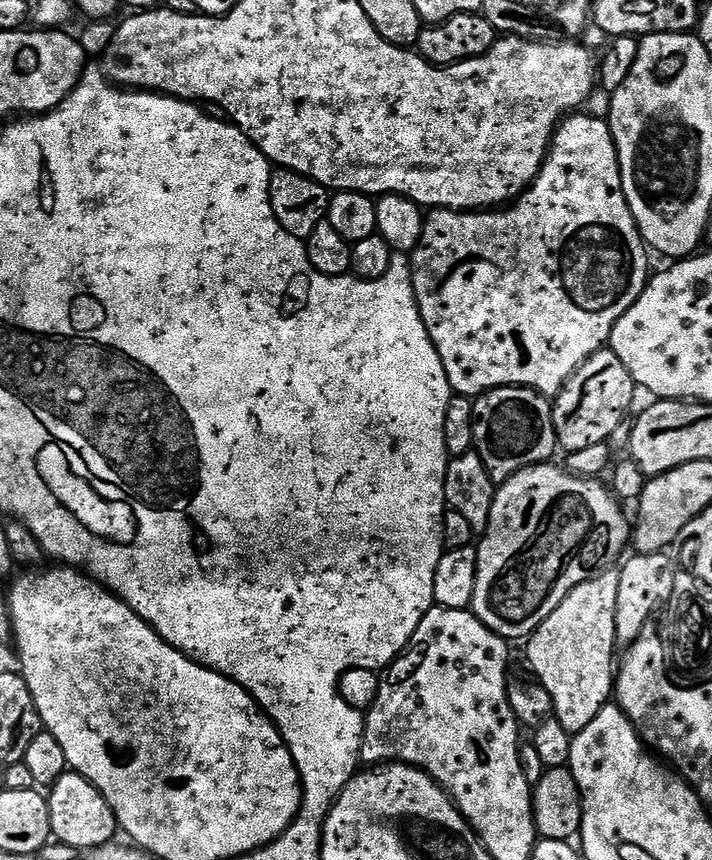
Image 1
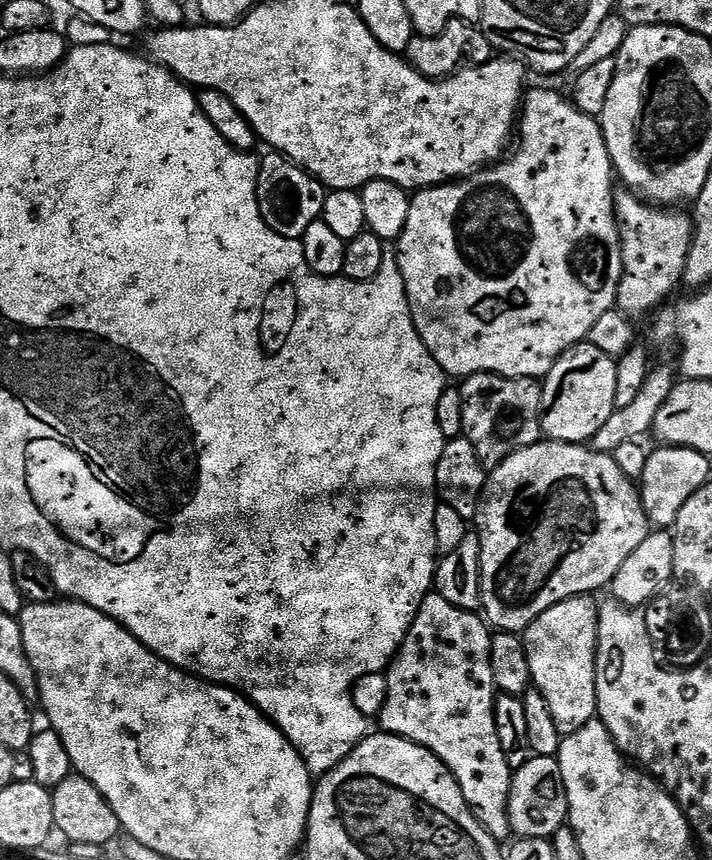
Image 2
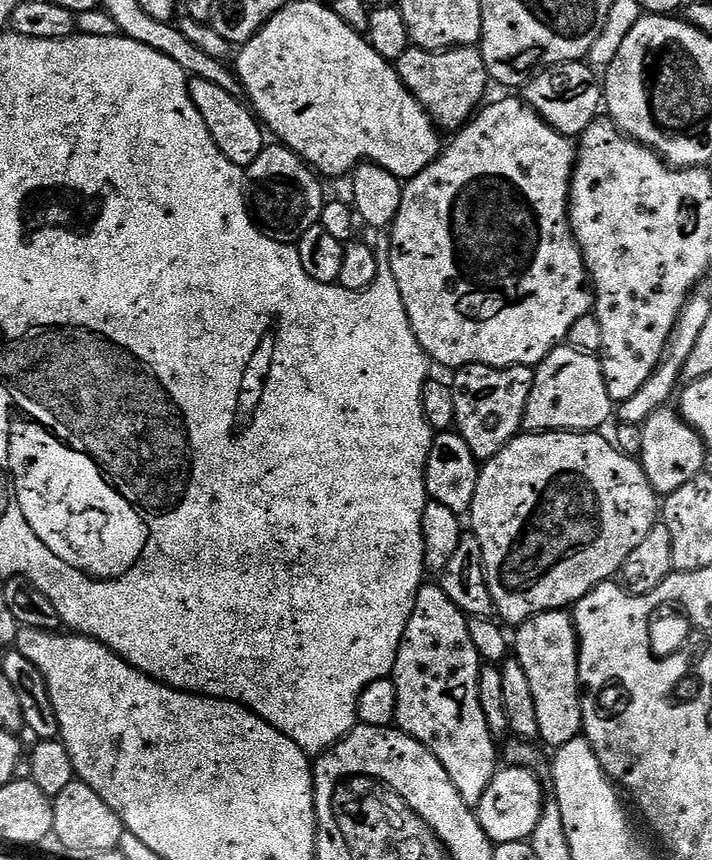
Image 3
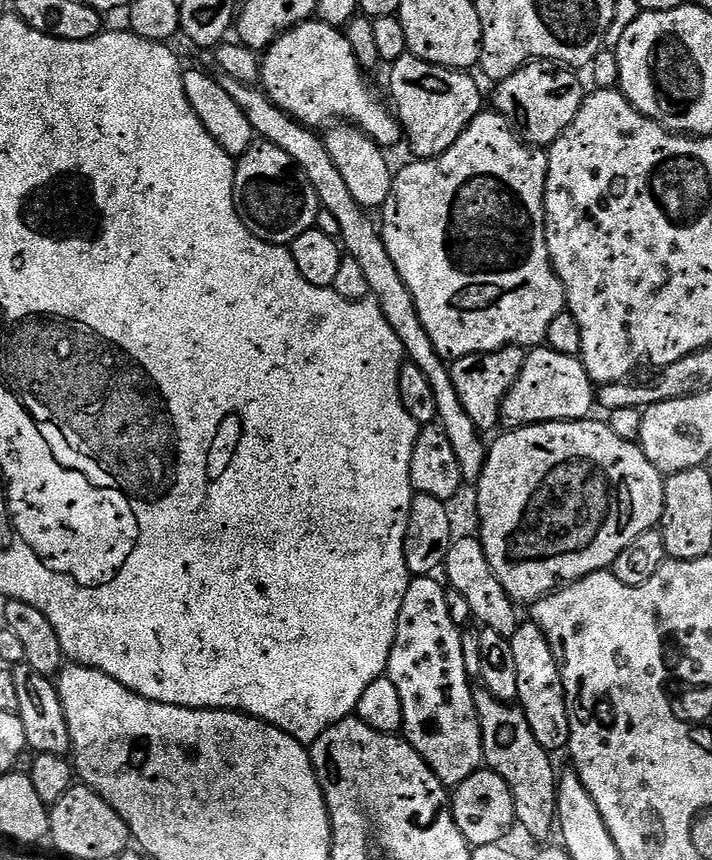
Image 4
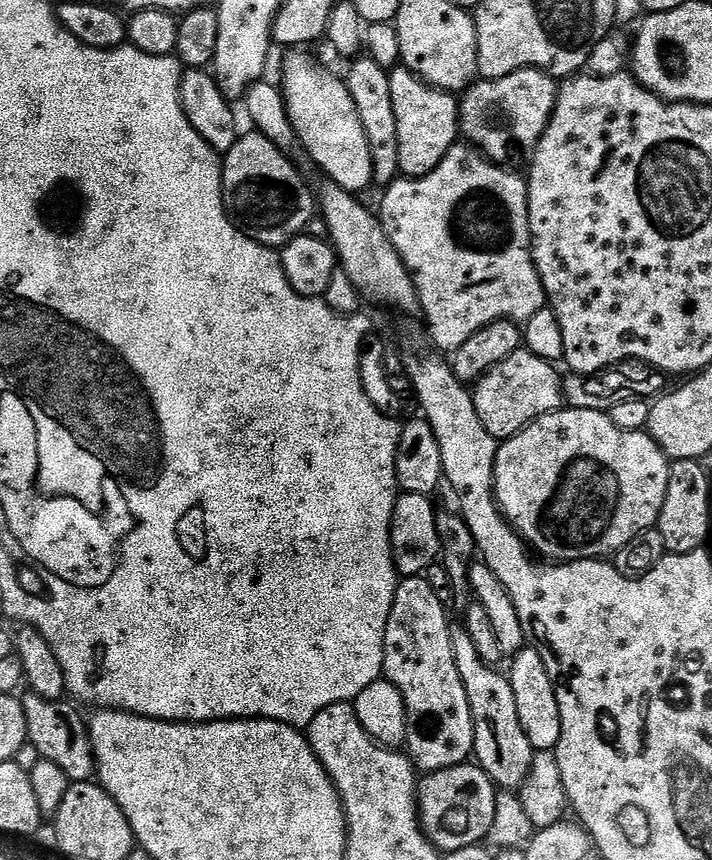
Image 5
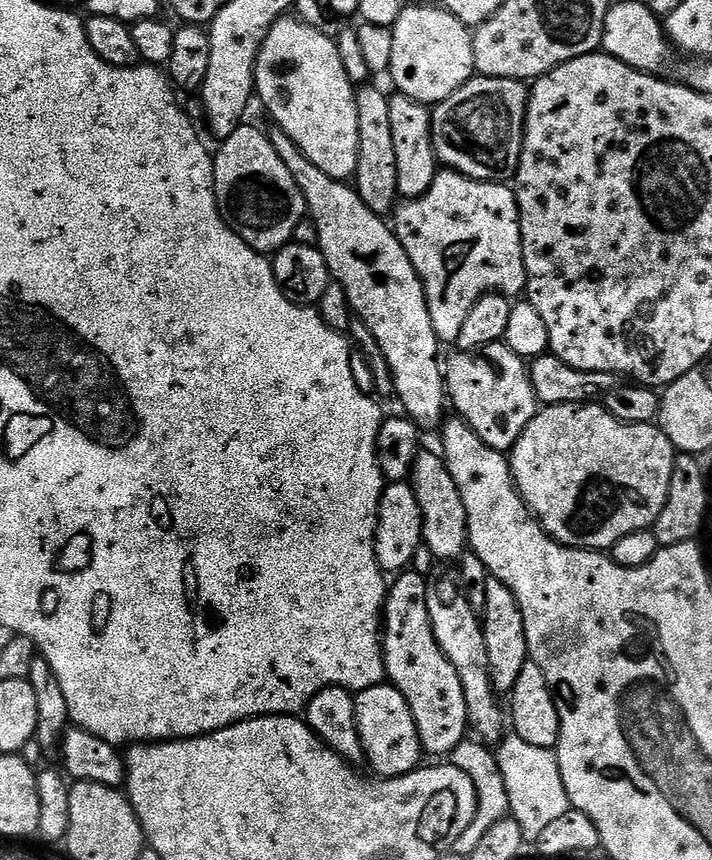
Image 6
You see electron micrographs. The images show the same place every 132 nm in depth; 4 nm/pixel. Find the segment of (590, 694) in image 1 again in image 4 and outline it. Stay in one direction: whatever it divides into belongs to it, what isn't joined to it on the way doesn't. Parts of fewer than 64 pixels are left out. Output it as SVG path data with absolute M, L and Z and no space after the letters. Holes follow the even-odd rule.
M521 623L510 639L514 646L514 663L518 665L518 707L526 722L530 722L530 730L538 746L542 746L550 754L563 753L570 738L570 722L558 657L553 654L546 634L537 624Z

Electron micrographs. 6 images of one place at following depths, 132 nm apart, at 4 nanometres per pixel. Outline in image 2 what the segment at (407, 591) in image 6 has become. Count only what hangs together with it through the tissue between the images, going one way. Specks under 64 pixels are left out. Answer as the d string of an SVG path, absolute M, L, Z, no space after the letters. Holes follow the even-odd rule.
M429 594L422 602L396 659L387 669L388 697L378 717L379 727L392 736L401 736L426 750L430 750L454 774L462 790L462 798L472 808L481 826L497 842L513 835L508 817L508 803L512 789L513 765L508 765L500 728L496 725L494 670L490 666L492 632L489 625L475 612L467 612L442 598Z

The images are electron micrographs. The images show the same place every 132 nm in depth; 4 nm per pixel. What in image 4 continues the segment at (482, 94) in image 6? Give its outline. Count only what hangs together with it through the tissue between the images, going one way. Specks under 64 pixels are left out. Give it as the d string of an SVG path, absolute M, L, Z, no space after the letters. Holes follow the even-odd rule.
M533 60L495 85L495 111L518 125L525 144L551 146L574 122L584 101L586 87L575 75L579 76L571 67L551 60Z

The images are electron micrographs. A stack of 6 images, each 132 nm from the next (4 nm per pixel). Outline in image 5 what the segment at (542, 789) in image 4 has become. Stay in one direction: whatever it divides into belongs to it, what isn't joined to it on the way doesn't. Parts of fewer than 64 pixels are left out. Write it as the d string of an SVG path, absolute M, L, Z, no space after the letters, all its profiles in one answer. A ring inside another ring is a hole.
M463 626L453 627L452 645L454 646L454 663L458 665L458 678L462 678L462 686L466 690L466 698L470 702L470 714L474 722L475 763L480 765L492 783L500 790L519 790L524 787L530 774L530 766L534 750L530 746L530 738L526 738L526 730L522 730L522 722L518 722L518 706L514 703L514 690L510 686L507 675L493 665L482 662L474 642L470 642L470 634Z

